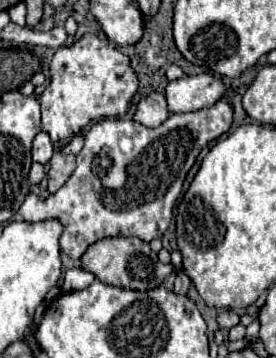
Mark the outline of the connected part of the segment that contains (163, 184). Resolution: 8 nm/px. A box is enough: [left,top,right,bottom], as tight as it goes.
[19,98,233,260]

